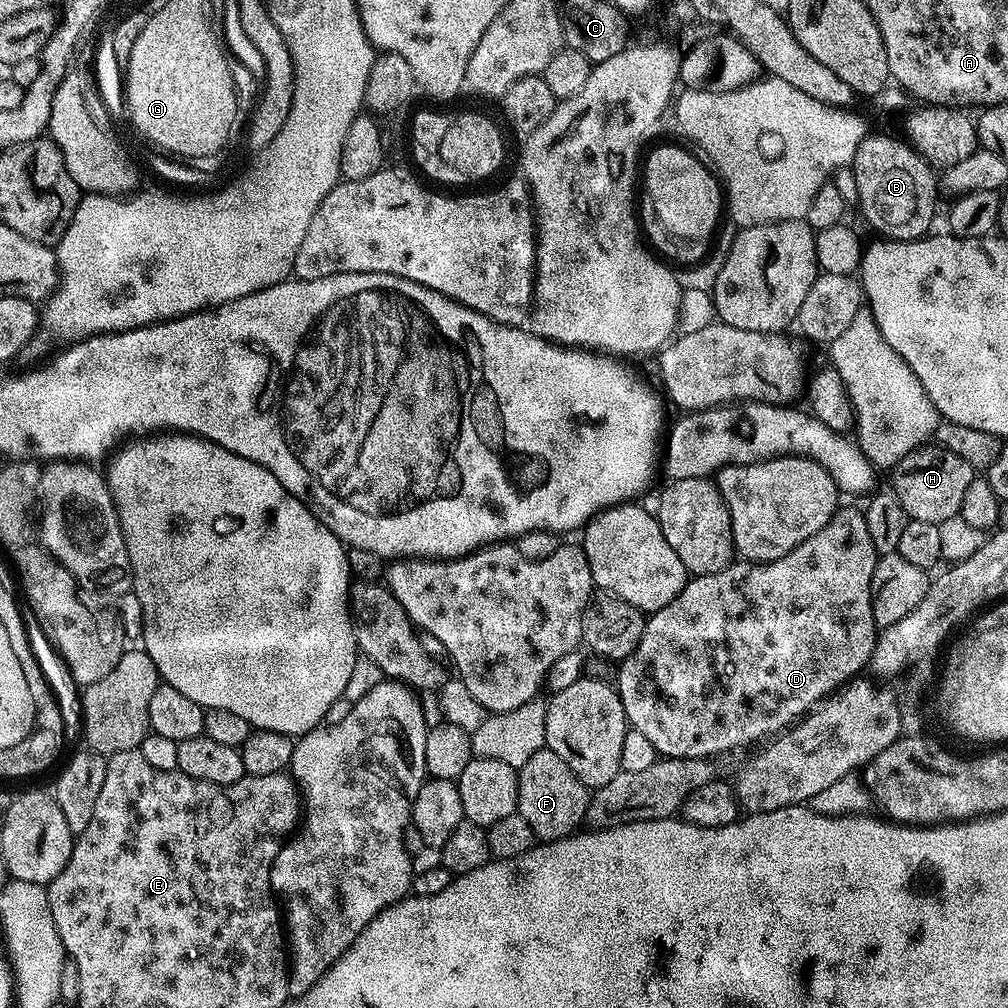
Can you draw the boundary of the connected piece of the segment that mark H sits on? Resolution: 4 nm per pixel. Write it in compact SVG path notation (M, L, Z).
M926 444L911 451L893 467L892 474L892 491L909 519L935 524L959 515L963 495L970 482L976 479L976 471L968 462L936 444Z

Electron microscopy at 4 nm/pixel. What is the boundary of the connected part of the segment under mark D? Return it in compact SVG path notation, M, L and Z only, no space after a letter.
M840 506L822 526L822 530L806 538L806 542L802 542L782 558L753 564L733 562L714 574L692 576L686 587L678 594L678 598L674 598L674 602L662 606L662 610L651 613L645 619L644 633L638 646L619 665L620 673L617 674L616 680L614 679L614 687L620 694L629 725L640 731L654 745L657 754L669 760L713 758L712 756L718 752L750 744L770 732L781 733L809 710L815 709L825 698L831 697L853 678L859 677L856 675L863 668L869 667L878 635L872 609L872 579L877 559L878 553L874 542L870 542L870 530L866 530L863 511L859 507L856 509Z

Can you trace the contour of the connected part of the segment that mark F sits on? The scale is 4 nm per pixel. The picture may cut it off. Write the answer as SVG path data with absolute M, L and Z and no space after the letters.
M547 746L539 748L530 758L530 762L519 768L516 777L516 811L522 818L526 818L526 822L530 822L530 830L536 835L537 841L563 840L585 823L590 789Z

